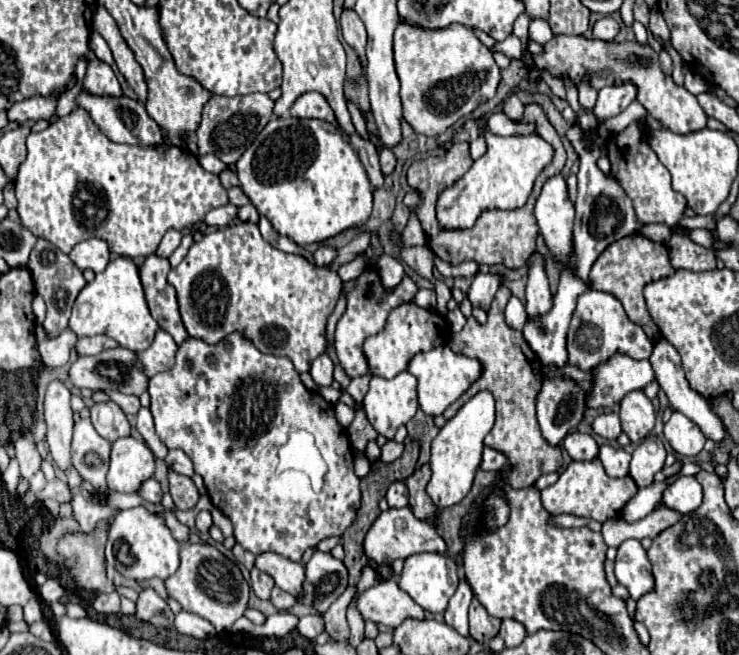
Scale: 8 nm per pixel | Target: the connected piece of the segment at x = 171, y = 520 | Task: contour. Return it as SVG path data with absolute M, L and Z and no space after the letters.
M162 514L162 516L166 518L166 524L168 524L172 536L174 536L178 542L188 542L188 538L190 538L190 528L184 526L182 522L178 522L178 518L176 518L174 514Z

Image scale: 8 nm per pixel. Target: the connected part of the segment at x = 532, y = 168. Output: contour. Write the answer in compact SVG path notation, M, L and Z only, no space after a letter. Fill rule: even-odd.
M488 130L484 132L488 150L478 158L472 168L452 186L440 194L436 204L438 220L444 228L470 228L480 212L486 208L516 210L522 208L534 188L536 176L554 160L554 146L542 140L540 136L494 136Z

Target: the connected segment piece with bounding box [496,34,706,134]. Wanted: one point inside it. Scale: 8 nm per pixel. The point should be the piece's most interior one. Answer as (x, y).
(600, 63)

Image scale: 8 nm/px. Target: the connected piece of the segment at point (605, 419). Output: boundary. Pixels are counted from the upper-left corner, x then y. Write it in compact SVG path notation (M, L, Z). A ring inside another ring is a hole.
M614 412L600 414L600 416L592 422L592 428L594 428L594 432L596 432L598 436L608 438L608 440L616 440L618 434L622 432L620 418L618 418L618 414L614 414Z

